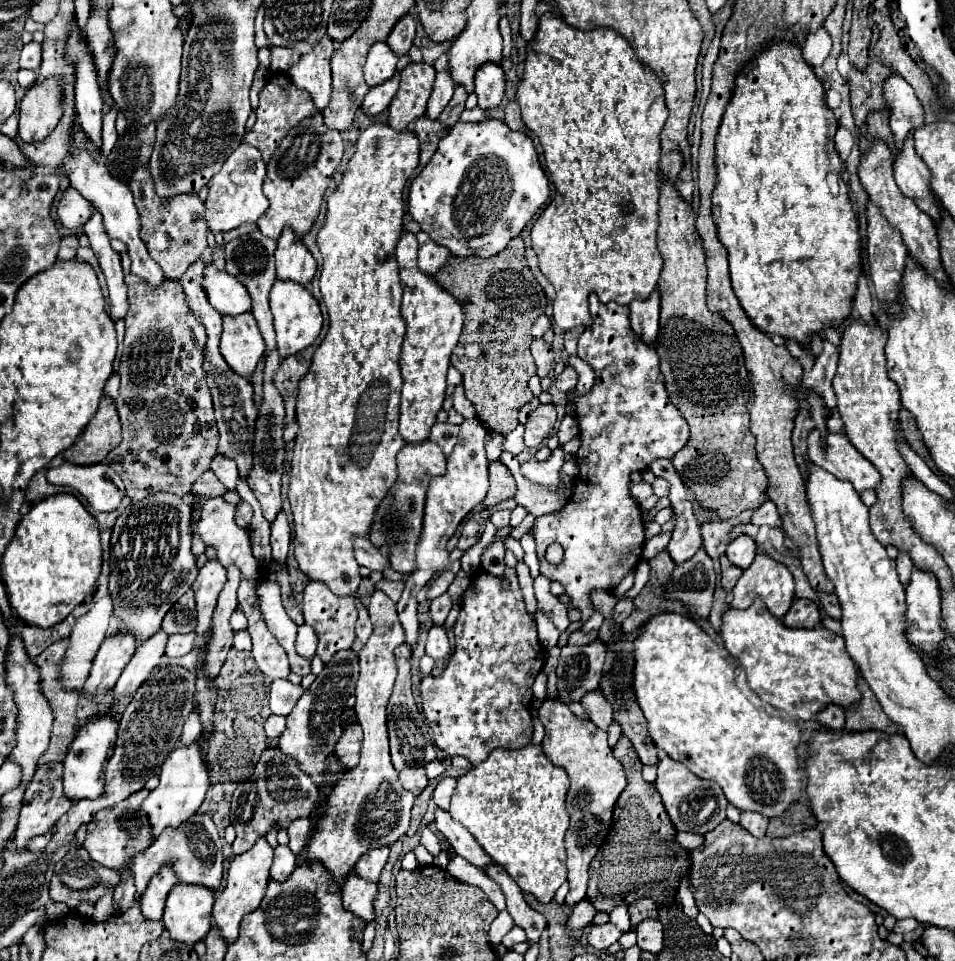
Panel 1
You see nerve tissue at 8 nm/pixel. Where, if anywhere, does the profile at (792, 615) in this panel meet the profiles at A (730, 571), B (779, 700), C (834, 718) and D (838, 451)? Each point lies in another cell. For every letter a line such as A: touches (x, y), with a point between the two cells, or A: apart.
A: apart
B: touches (798, 627)
C: apart
D: apart

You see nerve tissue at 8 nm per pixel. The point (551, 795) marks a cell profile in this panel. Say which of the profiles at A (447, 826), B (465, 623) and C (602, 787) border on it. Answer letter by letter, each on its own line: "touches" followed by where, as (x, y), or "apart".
A: touches (471, 835)
B: touches (500, 747)
C: touches (565, 804)

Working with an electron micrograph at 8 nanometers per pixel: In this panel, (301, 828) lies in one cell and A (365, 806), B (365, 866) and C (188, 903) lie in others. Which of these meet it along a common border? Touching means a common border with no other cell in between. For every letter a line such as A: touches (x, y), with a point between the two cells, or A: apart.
A: touches (310, 834)
B: apart
C: apart

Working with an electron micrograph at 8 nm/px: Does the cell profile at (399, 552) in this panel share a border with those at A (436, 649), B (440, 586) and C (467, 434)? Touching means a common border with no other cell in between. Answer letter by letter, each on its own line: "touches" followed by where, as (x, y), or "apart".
A: apart
B: apart
C: touches (423, 514)

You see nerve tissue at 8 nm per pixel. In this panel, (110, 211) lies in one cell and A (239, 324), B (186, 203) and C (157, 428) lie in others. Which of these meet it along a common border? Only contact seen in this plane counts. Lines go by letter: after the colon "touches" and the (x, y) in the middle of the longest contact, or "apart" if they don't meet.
A: apart
B: touches (139, 233)
C: touches (144, 280)

